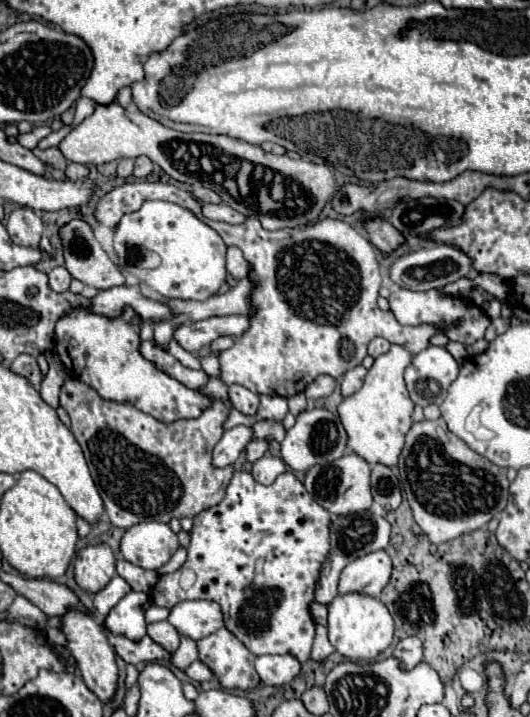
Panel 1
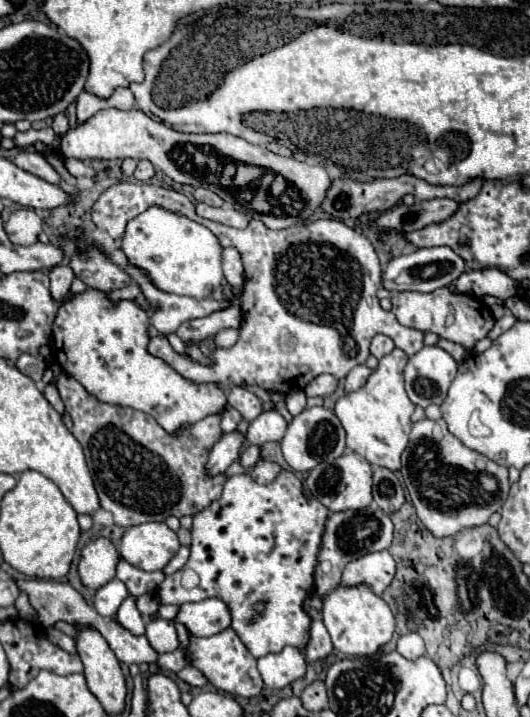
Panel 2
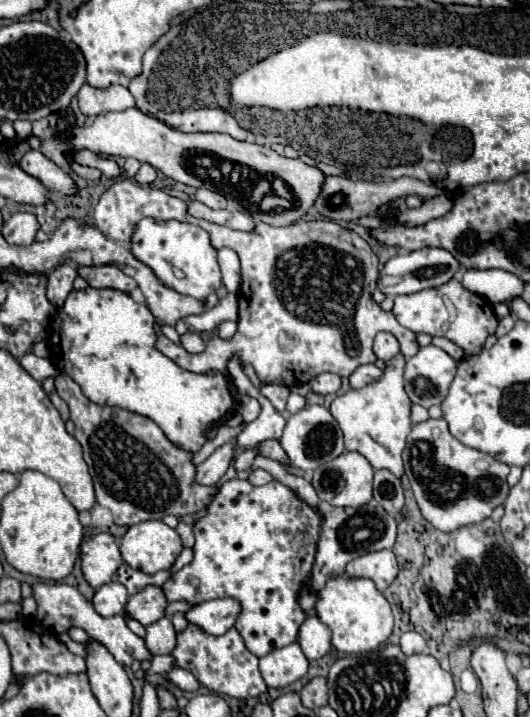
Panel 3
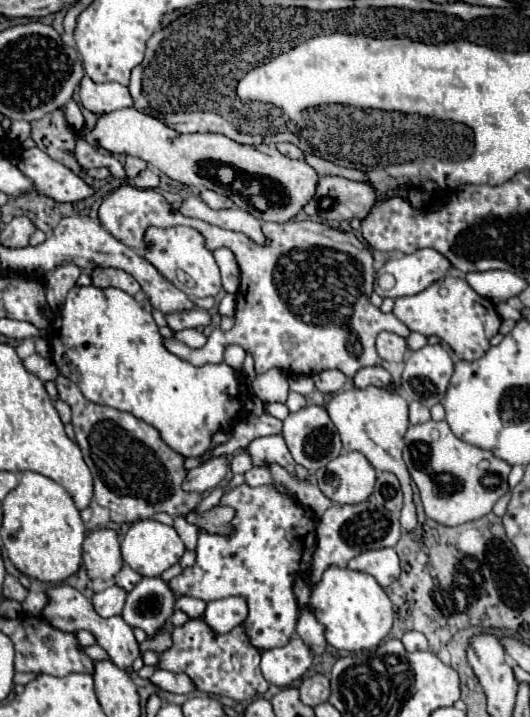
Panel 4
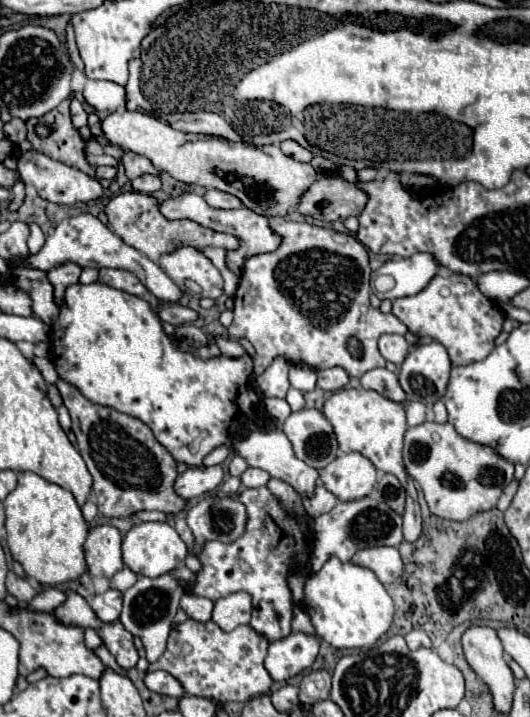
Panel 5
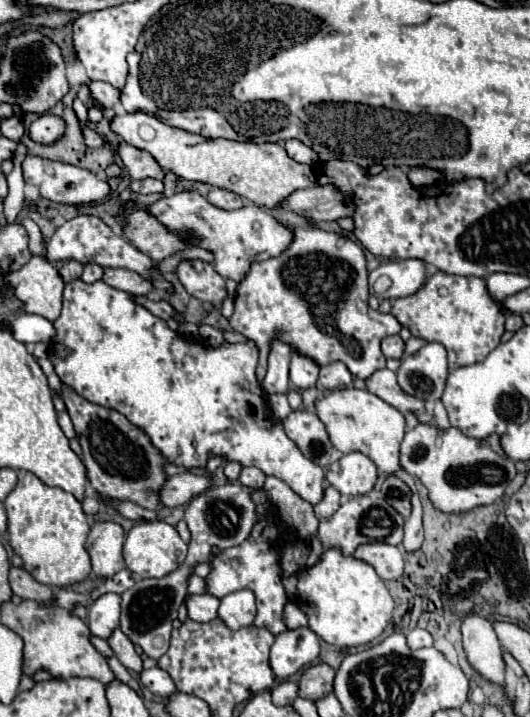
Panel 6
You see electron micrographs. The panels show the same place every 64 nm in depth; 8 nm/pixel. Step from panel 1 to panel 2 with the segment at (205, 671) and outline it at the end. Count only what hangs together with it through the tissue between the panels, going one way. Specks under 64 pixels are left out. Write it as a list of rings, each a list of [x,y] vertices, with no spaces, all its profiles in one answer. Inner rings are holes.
[[[186,666],[186,668],[182,668],[180,672],[178,672],[178,676],[184,680],[184,682],[188,682],[190,686],[204,686],[208,680],[204,678],[204,674],[198,670],[198,668],[194,668],[194,666]]]

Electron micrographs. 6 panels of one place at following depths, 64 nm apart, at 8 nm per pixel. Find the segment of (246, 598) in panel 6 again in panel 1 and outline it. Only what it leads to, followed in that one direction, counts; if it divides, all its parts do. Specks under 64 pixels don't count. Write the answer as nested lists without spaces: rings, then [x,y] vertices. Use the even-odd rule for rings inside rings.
[[[186,600],[170,608],[168,622],[181,637],[198,641],[222,628],[222,612],[218,604],[210,604],[210,600]]]

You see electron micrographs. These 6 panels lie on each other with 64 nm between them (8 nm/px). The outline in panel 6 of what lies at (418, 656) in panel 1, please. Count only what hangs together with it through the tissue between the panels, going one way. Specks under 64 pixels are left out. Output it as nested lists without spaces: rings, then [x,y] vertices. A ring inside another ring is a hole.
[[[422,628],[412,630],[406,638],[408,638],[410,650],[418,650],[418,648],[424,648],[424,646],[432,646],[432,642],[434,642],[432,636],[426,630],[422,630]]]

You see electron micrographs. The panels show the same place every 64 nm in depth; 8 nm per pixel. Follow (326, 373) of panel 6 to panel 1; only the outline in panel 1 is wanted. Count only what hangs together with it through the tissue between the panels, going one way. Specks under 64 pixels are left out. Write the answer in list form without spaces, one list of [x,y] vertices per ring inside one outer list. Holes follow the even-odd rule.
[[[318,376],[314,382],[310,382],[310,384],[306,386],[304,394],[306,394],[306,398],[316,400],[316,398],[326,398],[326,396],[330,396],[334,388],[336,388],[336,380],[334,380],[332,376]]]

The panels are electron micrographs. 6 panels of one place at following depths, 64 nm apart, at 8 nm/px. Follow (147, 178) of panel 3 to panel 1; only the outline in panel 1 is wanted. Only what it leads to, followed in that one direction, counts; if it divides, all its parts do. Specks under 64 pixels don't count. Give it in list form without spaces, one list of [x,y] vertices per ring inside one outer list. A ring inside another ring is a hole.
[[[138,156],[134,162],[134,176],[146,178],[152,172],[152,160],[148,156]]]

